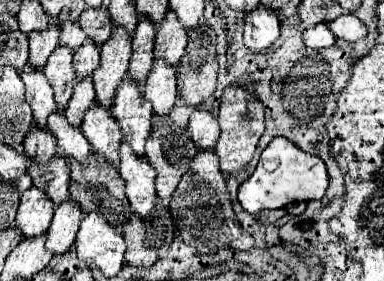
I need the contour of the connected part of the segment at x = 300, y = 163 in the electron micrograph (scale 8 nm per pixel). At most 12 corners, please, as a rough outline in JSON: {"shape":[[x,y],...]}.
{"shape":[[273,138],[239,188],[247,212],[319,200],[323,160]]}

